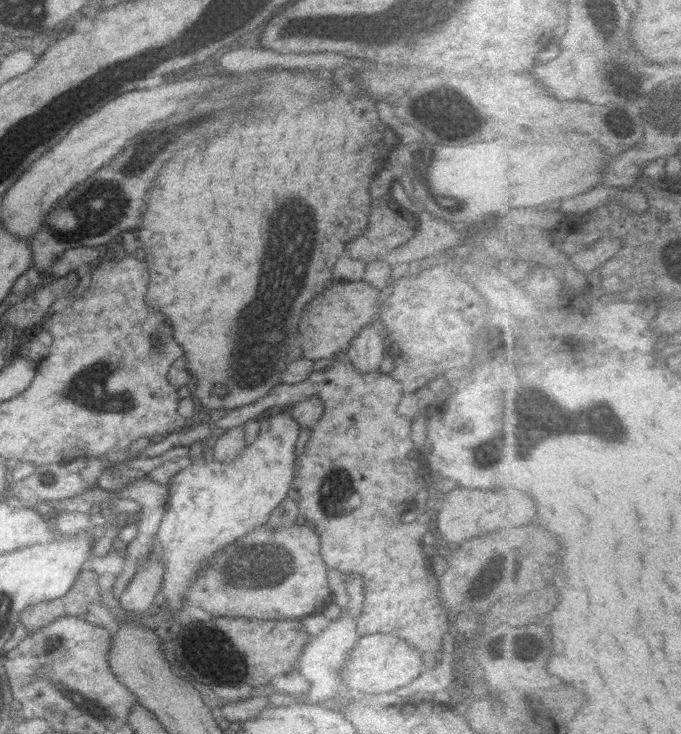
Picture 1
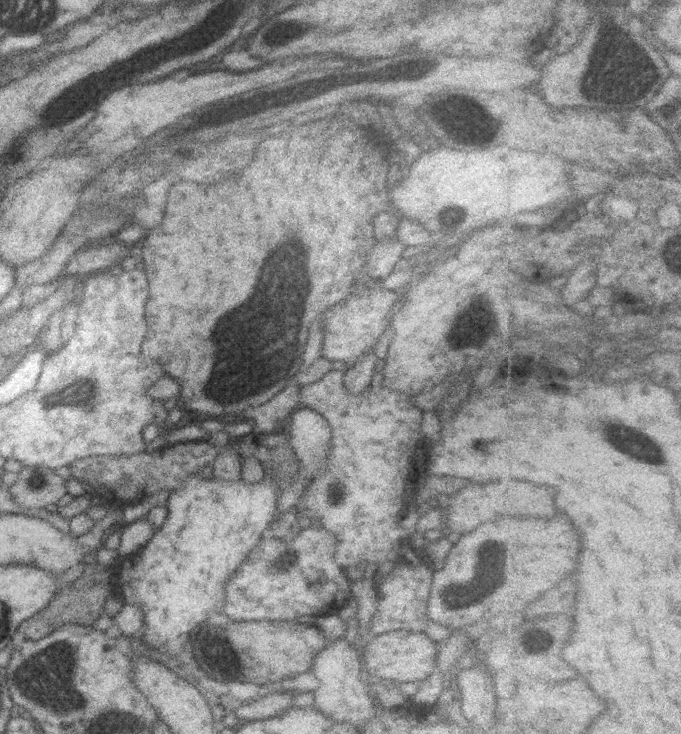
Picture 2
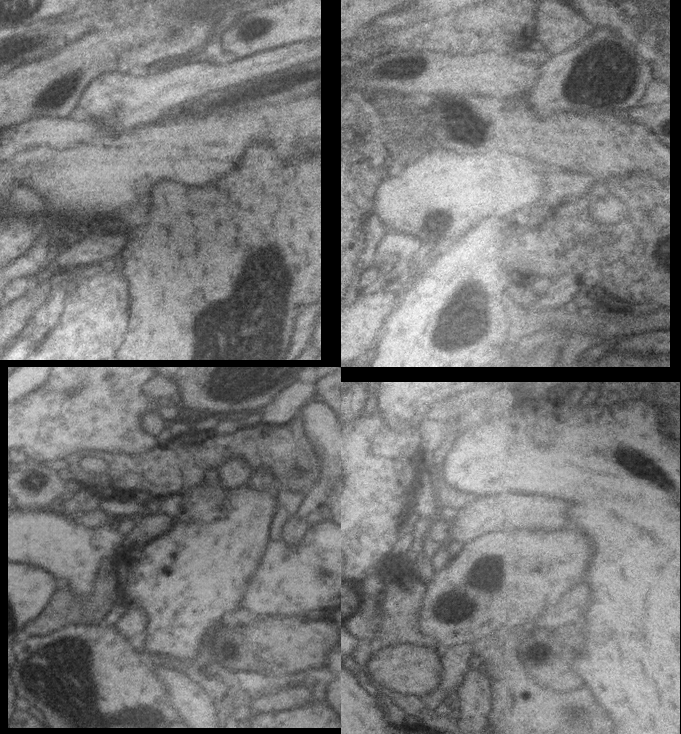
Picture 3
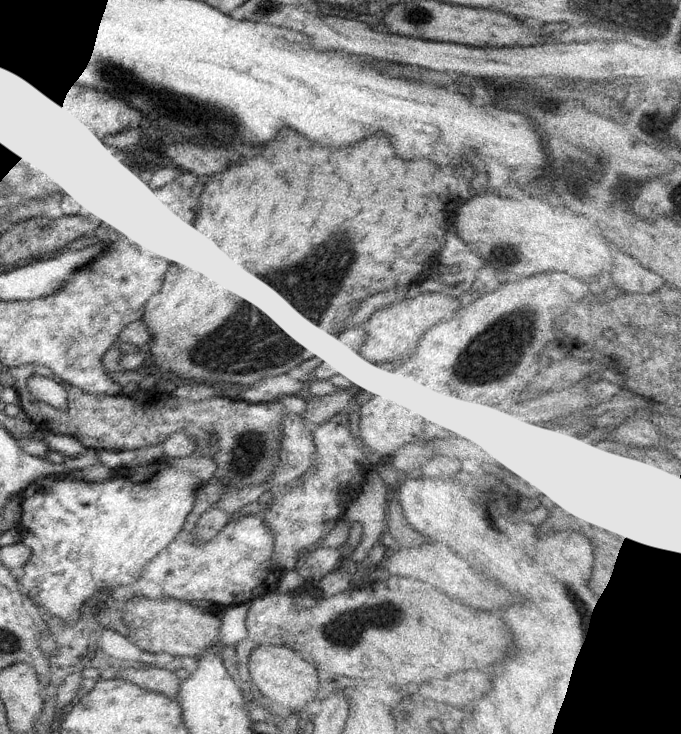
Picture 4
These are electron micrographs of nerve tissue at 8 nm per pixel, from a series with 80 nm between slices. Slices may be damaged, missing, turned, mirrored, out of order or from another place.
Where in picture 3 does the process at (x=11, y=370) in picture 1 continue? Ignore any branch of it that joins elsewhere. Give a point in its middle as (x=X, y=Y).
(x=27, y=378)

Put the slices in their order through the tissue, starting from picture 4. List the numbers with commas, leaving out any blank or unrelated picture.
4, 3, 2, 1

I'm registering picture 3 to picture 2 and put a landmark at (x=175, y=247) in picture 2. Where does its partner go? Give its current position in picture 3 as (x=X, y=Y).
(x=155, y=239)

